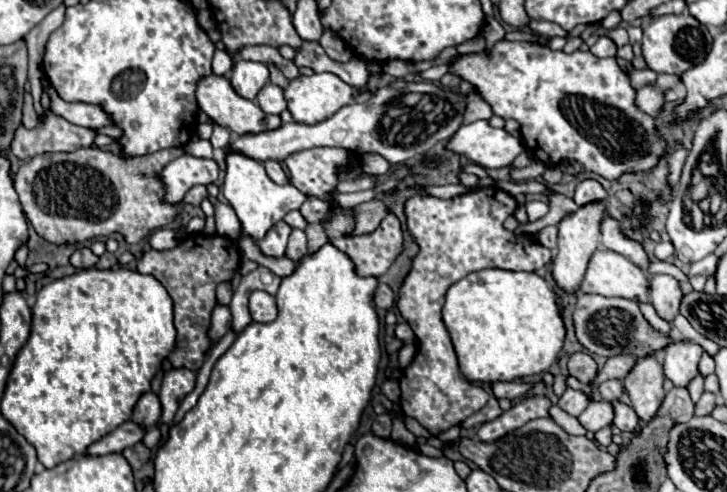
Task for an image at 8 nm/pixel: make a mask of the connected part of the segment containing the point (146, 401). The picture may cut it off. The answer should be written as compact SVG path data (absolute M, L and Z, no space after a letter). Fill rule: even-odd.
M146 392L146 394L138 400L138 404L136 404L136 408L134 408L132 422L136 422L136 424L142 426L142 428L152 428L152 426L158 424L160 412L162 412L162 408L160 408L158 396L152 394L152 392Z

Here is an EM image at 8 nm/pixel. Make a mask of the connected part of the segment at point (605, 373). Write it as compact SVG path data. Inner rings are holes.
M614 356L614 358L608 358L608 362L598 372L598 376L594 378L594 382L596 384L602 384L606 380L624 380L634 366L636 366L636 360L630 358L630 356Z

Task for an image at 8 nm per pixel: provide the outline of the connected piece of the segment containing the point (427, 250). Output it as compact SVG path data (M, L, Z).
M496 186L476 188L450 200L416 194L404 202L406 228L420 250L412 258L412 268L404 276L396 300L400 316L418 338L418 352L412 364L402 370L400 406L406 416L416 418L432 436L460 426L490 398L482 386L468 382L458 370L456 352L440 316L446 290L474 270L504 268L534 272L552 260L552 252L530 234L514 234L504 228L504 220L516 206L514 196Z

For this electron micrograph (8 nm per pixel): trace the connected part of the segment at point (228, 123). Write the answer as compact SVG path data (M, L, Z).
M210 74L208 78L202 78L198 82L198 90L196 90L196 98L198 98L198 106L202 112L206 112L208 118L212 118L214 124L222 126L222 128L228 128L230 132L236 132L236 134L258 134L258 132L266 132L266 130L276 130L278 126L282 126L282 120L280 116L266 116L260 106L252 100L246 100L242 96L238 96L234 92L234 88L230 86L228 78L224 76L214 76Z

